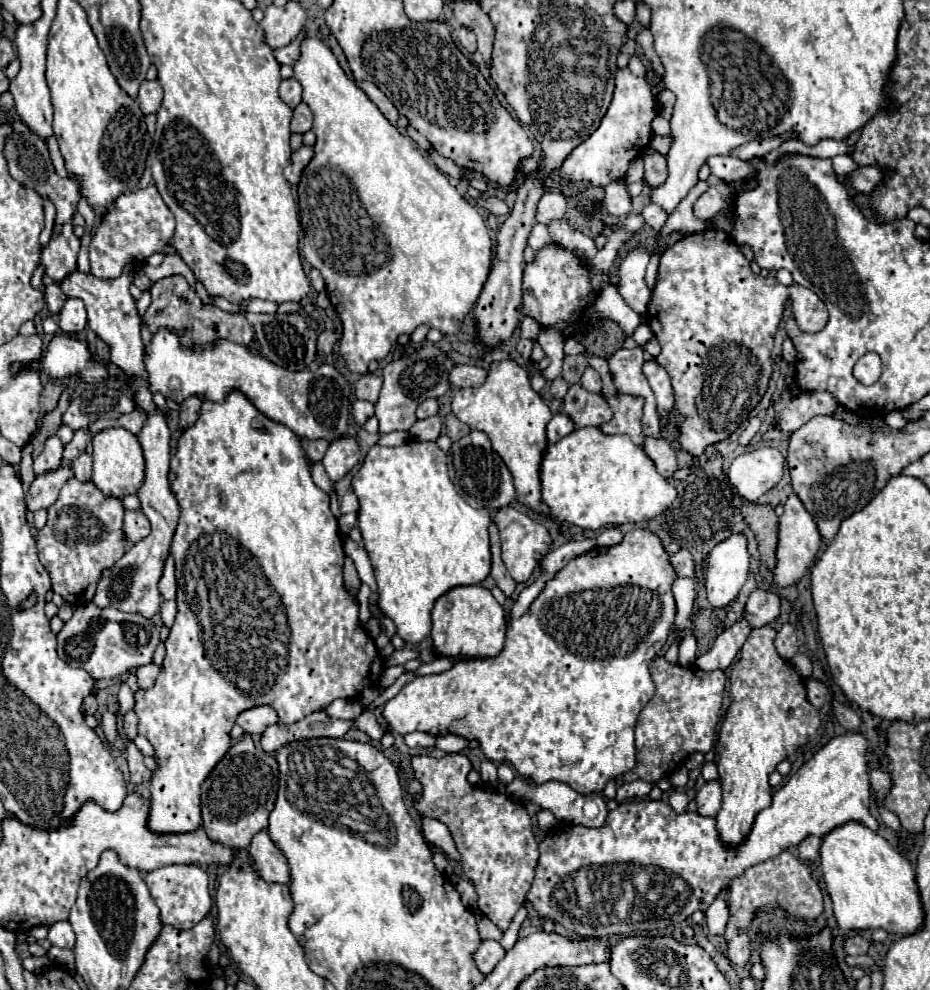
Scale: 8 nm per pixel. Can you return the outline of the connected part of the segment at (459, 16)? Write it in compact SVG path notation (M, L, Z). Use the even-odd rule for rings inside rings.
M448 1L448 5L454 11L456 21L476 33L478 51L484 55L484 61L490 67L492 41L494 41L494 25L492 25L490 17L482 11L480 1Z

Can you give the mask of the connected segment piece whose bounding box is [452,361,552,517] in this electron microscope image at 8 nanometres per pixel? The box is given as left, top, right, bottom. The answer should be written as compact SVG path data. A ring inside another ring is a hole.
M516 361L492 363L484 385L456 391L452 399L452 413L470 429L484 431L490 437L494 451L502 457L512 473L518 501L534 513L550 517L548 505L542 501L540 493L540 459L548 447L546 425L552 419L552 411L542 397L532 391L528 371Z

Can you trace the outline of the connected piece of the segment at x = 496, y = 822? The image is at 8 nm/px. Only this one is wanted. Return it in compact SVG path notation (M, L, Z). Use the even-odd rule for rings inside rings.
M450 753L440 759L432 755L414 755L410 757L410 767L414 779L422 785L422 793L414 799L416 813L420 817L438 819L450 829L462 855L460 865L476 887L478 909L500 931L506 931L524 903L538 863L538 843L524 803L510 799L506 793L470 785L466 775L472 763L462 753Z

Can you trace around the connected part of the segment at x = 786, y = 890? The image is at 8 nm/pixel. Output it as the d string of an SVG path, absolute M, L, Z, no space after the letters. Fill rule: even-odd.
M782 851L778 857L768 859L756 867L750 867L742 877L736 877L728 885L730 899L730 921L724 933L724 939L728 941L728 953L736 967L742 967L750 959L750 937L748 927L750 919L760 909L772 909L772 907L784 907L788 913L802 917L806 921L816 919L822 913L822 891L818 887L818 881L814 879L810 867L796 859L790 851Z

